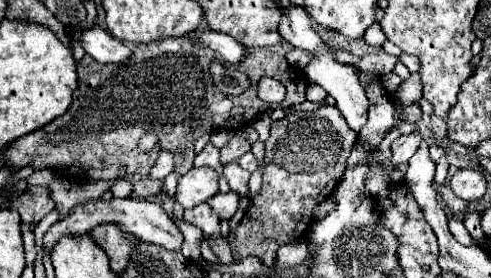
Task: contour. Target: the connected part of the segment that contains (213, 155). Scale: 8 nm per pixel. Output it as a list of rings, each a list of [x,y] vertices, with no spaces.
[[[208,142],[208,144],[206,144],[206,148],[196,156],[194,166],[210,166],[210,168],[214,168],[216,172],[222,172],[222,164],[220,164],[220,150],[218,150],[212,142]]]

